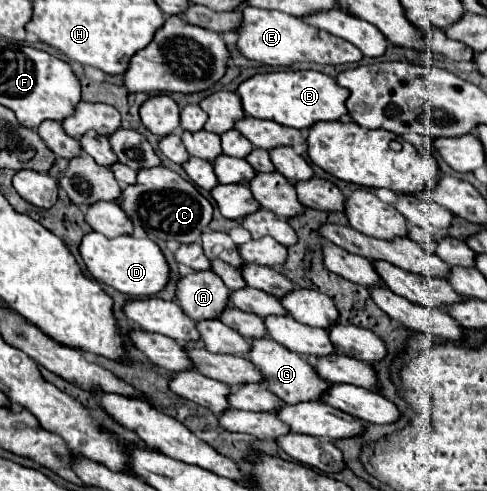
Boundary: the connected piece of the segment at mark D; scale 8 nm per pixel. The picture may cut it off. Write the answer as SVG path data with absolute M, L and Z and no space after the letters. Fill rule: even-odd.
M87 232L81 240L79 252L87 270L97 282L107 284L133 298L153 296L159 290L163 290L163 286L169 280L169 266L159 246L149 238L135 238L131 234L121 234L113 240L107 240L99 232Z

